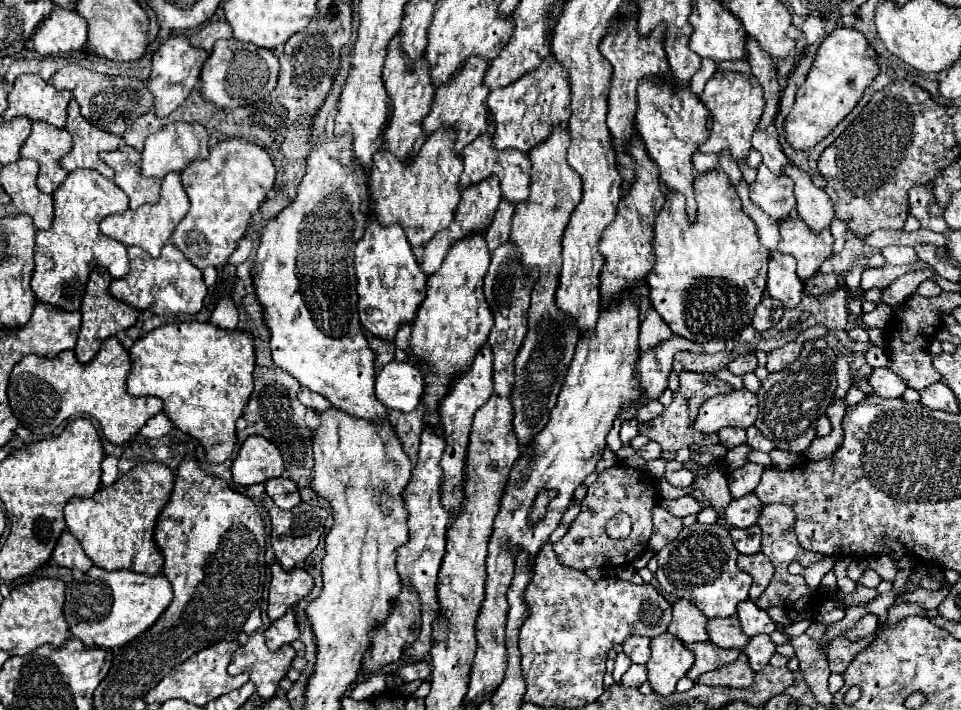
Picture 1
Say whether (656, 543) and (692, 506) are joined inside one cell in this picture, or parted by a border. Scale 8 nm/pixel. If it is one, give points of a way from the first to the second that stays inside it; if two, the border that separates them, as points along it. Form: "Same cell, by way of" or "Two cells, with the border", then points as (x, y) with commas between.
Two cells, with the border (664, 502), (663, 505), (672, 514), (675, 514), (676, 516), (678, 516), (678, 518), (682, 519)

